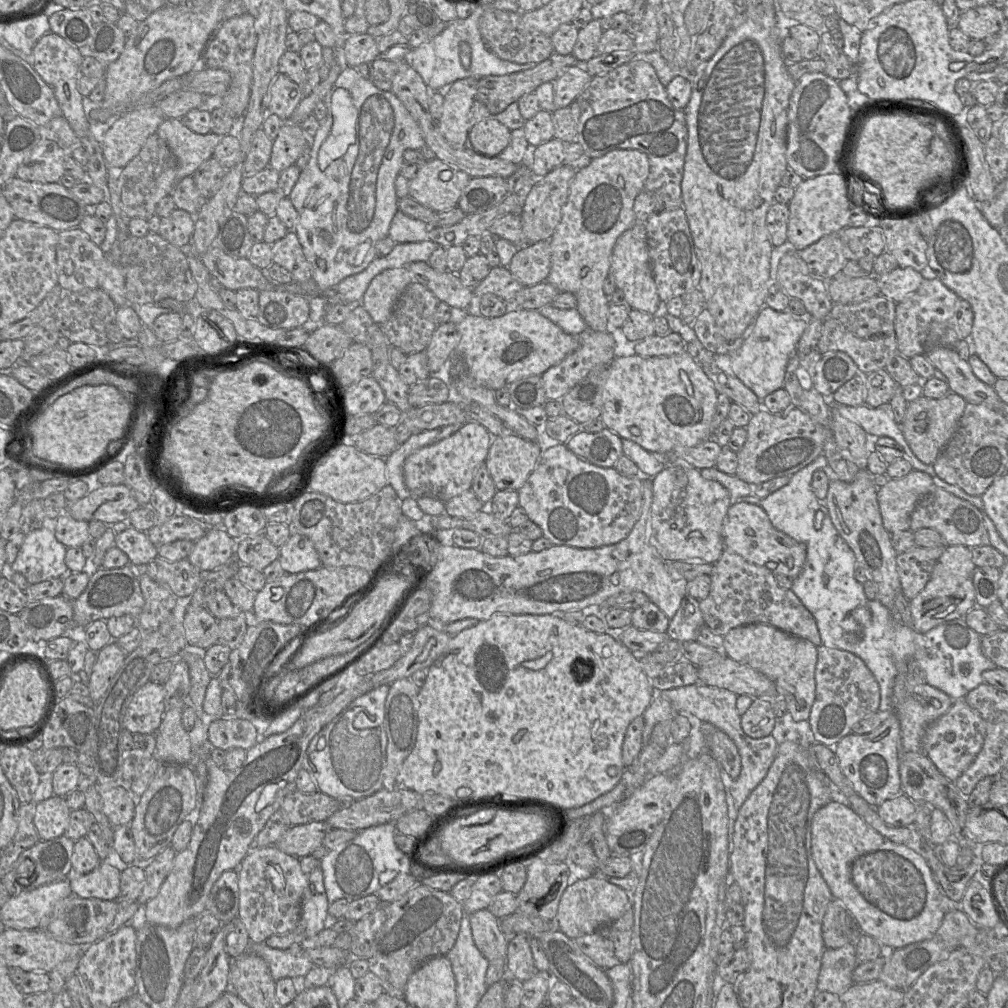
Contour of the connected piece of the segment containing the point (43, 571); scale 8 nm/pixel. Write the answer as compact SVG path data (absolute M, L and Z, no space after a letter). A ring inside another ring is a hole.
M45 527L25 536L16 560L9 570L25 576L30 584L54 578L64 578L69 569L65 562L67 547Z

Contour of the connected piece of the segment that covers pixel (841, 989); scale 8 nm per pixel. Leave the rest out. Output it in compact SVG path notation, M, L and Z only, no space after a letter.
M848 943L836 949L826 948L817 979L818 991L827 991L837 996L844 993L854 983L852 972L857 964L855 944Z

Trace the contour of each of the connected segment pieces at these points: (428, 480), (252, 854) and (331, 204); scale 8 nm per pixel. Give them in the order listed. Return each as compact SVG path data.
M467 421L453 435L413 452L404 462L403 475L412 497L432 496L446 503L471 489L474 473L485 462L490 433L481 424Z
M276 845L251 849L239 864L239 913L251 943L263 943L272 935L293 931L300 922L303 892L307 875L301 869L299 858L281 851Z
M354 67L341 71L324 102L327 115L319 121L310 160L288 198L298 214L293 231L310 263L312 279L320 288L330 288L363 271L376 257L376 244L389 236L392 219L399 210L395 182L404 162L403 153L407 149L419 150L426 143L418 123L397 96L391 90L377 88Z

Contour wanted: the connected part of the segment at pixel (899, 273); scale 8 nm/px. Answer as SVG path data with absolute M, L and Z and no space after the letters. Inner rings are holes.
M897 267L883 276L878 276L880 295L900 303L913 294L923 282L923 276L913 268Z

